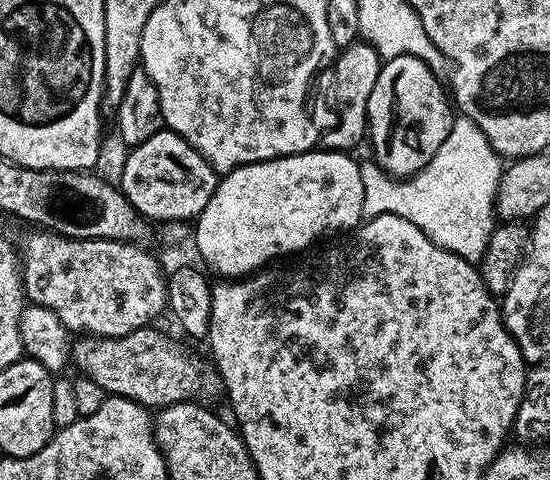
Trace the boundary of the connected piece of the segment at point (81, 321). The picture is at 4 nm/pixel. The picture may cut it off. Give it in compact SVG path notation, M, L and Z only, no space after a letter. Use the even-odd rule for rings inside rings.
M46 228L36 229L36 234L31 234L21 242L21 273L23 275L23 293L28 303L47 308L63 321L68 331L79 336L94 336L97 338L116 338L117 336L129 336L129 332L137 332L142 326L150 326L156 320L159 313L167 310L167 278L165 270L155 263L153 255L143 250L140 245L132 242L118 242L117 240L105 240L104 238L64 238Z

